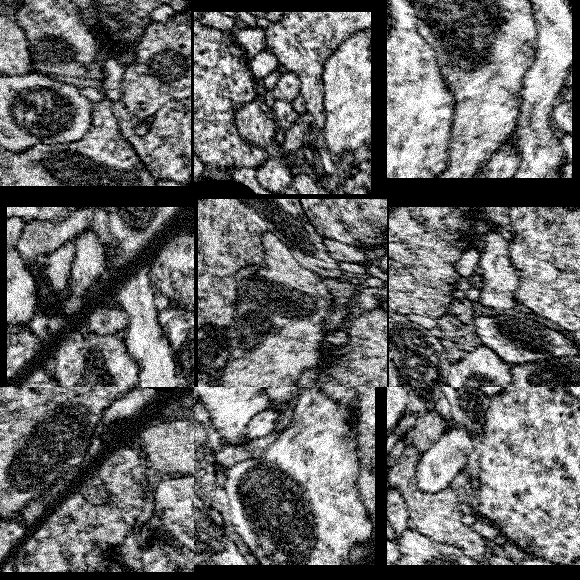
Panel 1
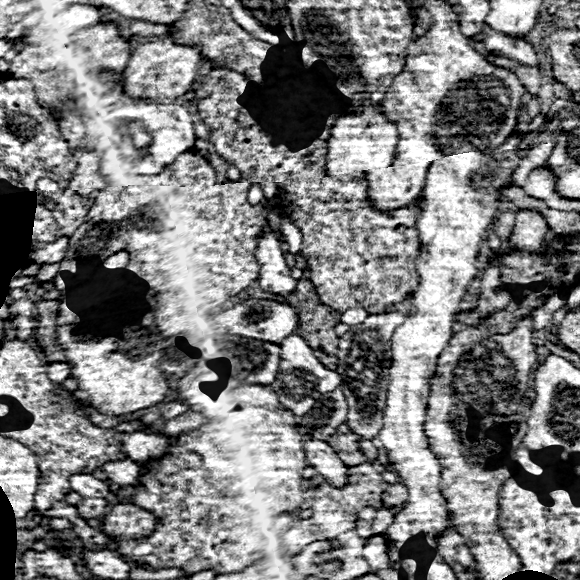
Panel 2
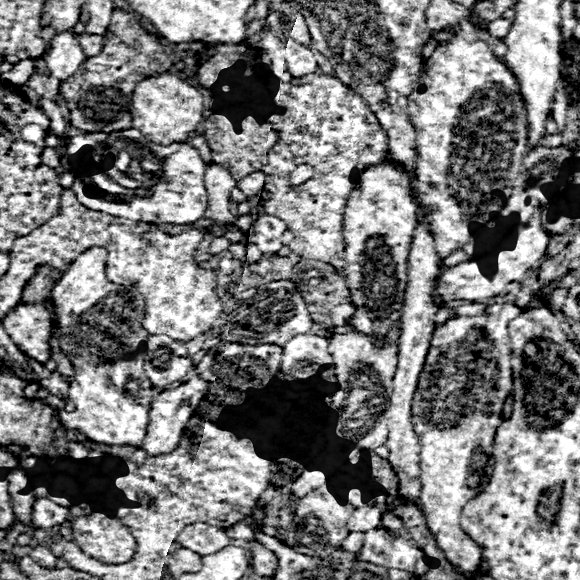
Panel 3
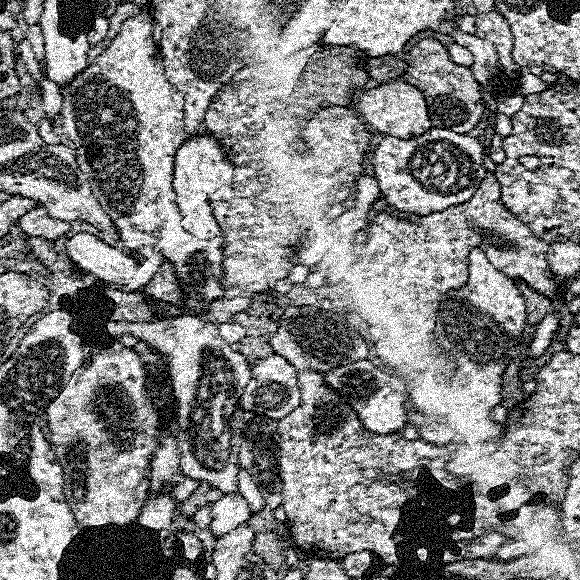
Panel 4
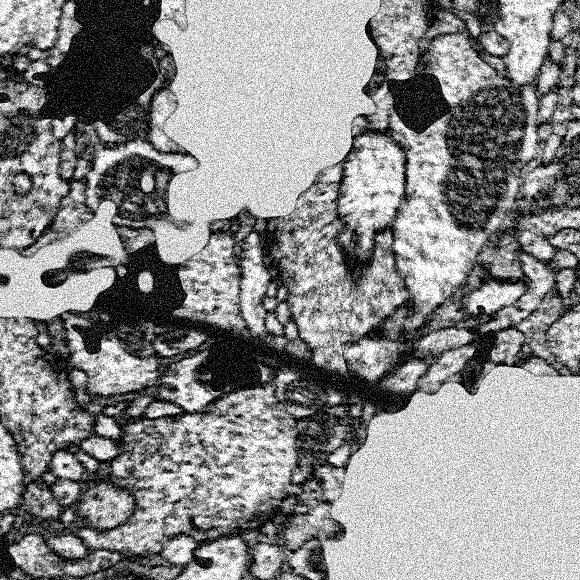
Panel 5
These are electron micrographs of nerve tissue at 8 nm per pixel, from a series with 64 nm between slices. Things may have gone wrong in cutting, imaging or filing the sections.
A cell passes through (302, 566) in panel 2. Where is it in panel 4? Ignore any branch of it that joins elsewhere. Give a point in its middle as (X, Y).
(240, 574)

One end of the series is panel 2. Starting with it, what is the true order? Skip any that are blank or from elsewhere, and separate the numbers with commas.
2, 1, 5, 4, 3

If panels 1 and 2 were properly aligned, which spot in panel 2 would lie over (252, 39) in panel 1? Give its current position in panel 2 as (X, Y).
(134, 446)

